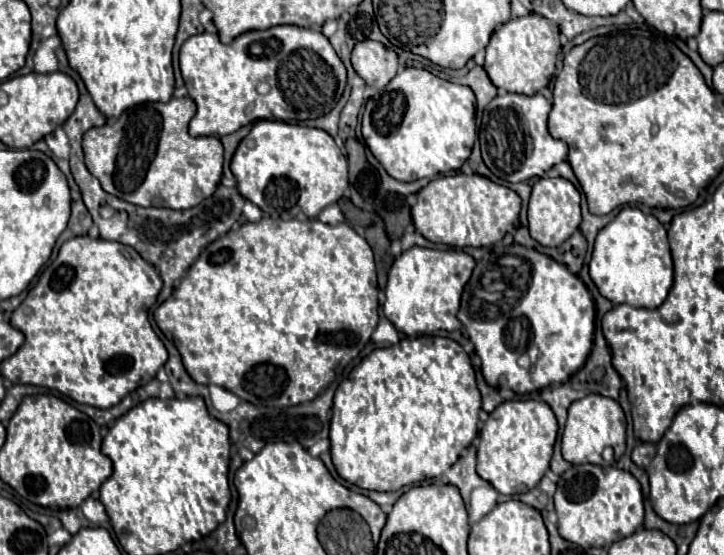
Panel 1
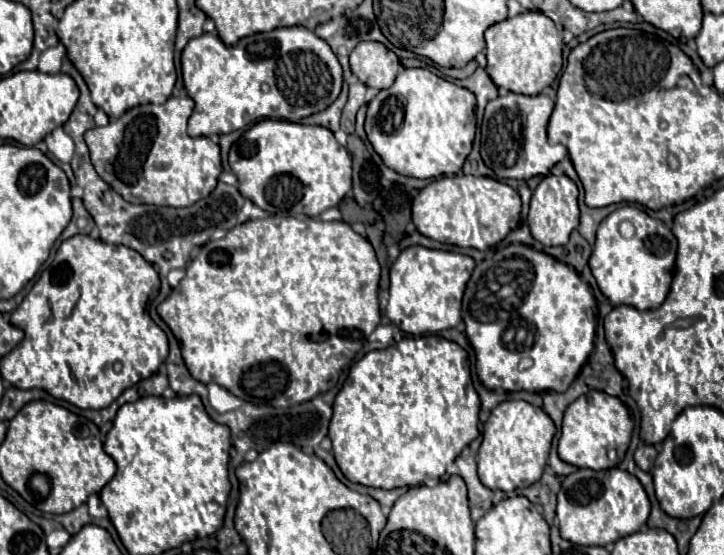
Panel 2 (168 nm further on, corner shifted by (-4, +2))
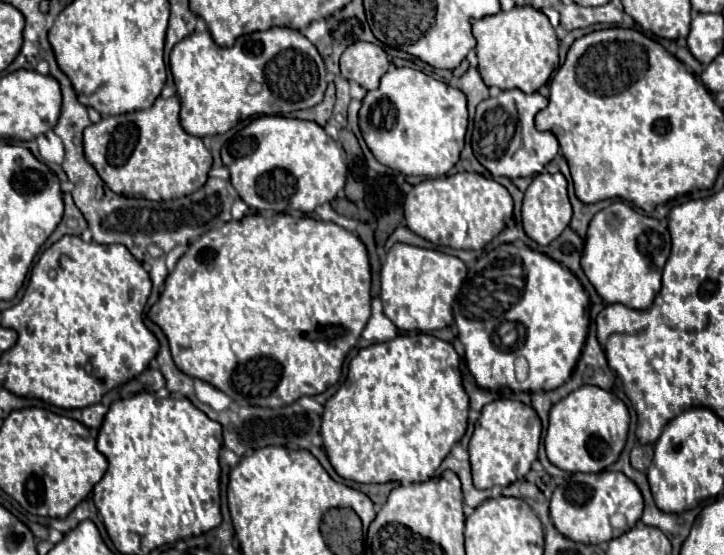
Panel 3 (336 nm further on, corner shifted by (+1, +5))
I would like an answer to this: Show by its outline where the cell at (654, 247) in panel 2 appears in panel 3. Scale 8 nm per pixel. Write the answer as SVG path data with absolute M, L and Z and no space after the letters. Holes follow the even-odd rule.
M613 202L609 208L597 212L589 224L587 238L585 238L585 250L581 258L581 268L597 294L607 302L607 304L625 304L635 310L645 310L653 304L655 296L661 290L661 270L669 258L671 252L671 236L667 226L663 226L659 220L649 218L645 214L639 214L625 202Z

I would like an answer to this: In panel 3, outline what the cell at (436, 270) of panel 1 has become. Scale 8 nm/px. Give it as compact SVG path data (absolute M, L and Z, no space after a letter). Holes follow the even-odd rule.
M395 244L387 252L387 260L381 268L383 312L399 330L405 332L431 332L445 328L453 320L451 306L463 284L463 276L467 276L467 268L457 256L409 244Z

